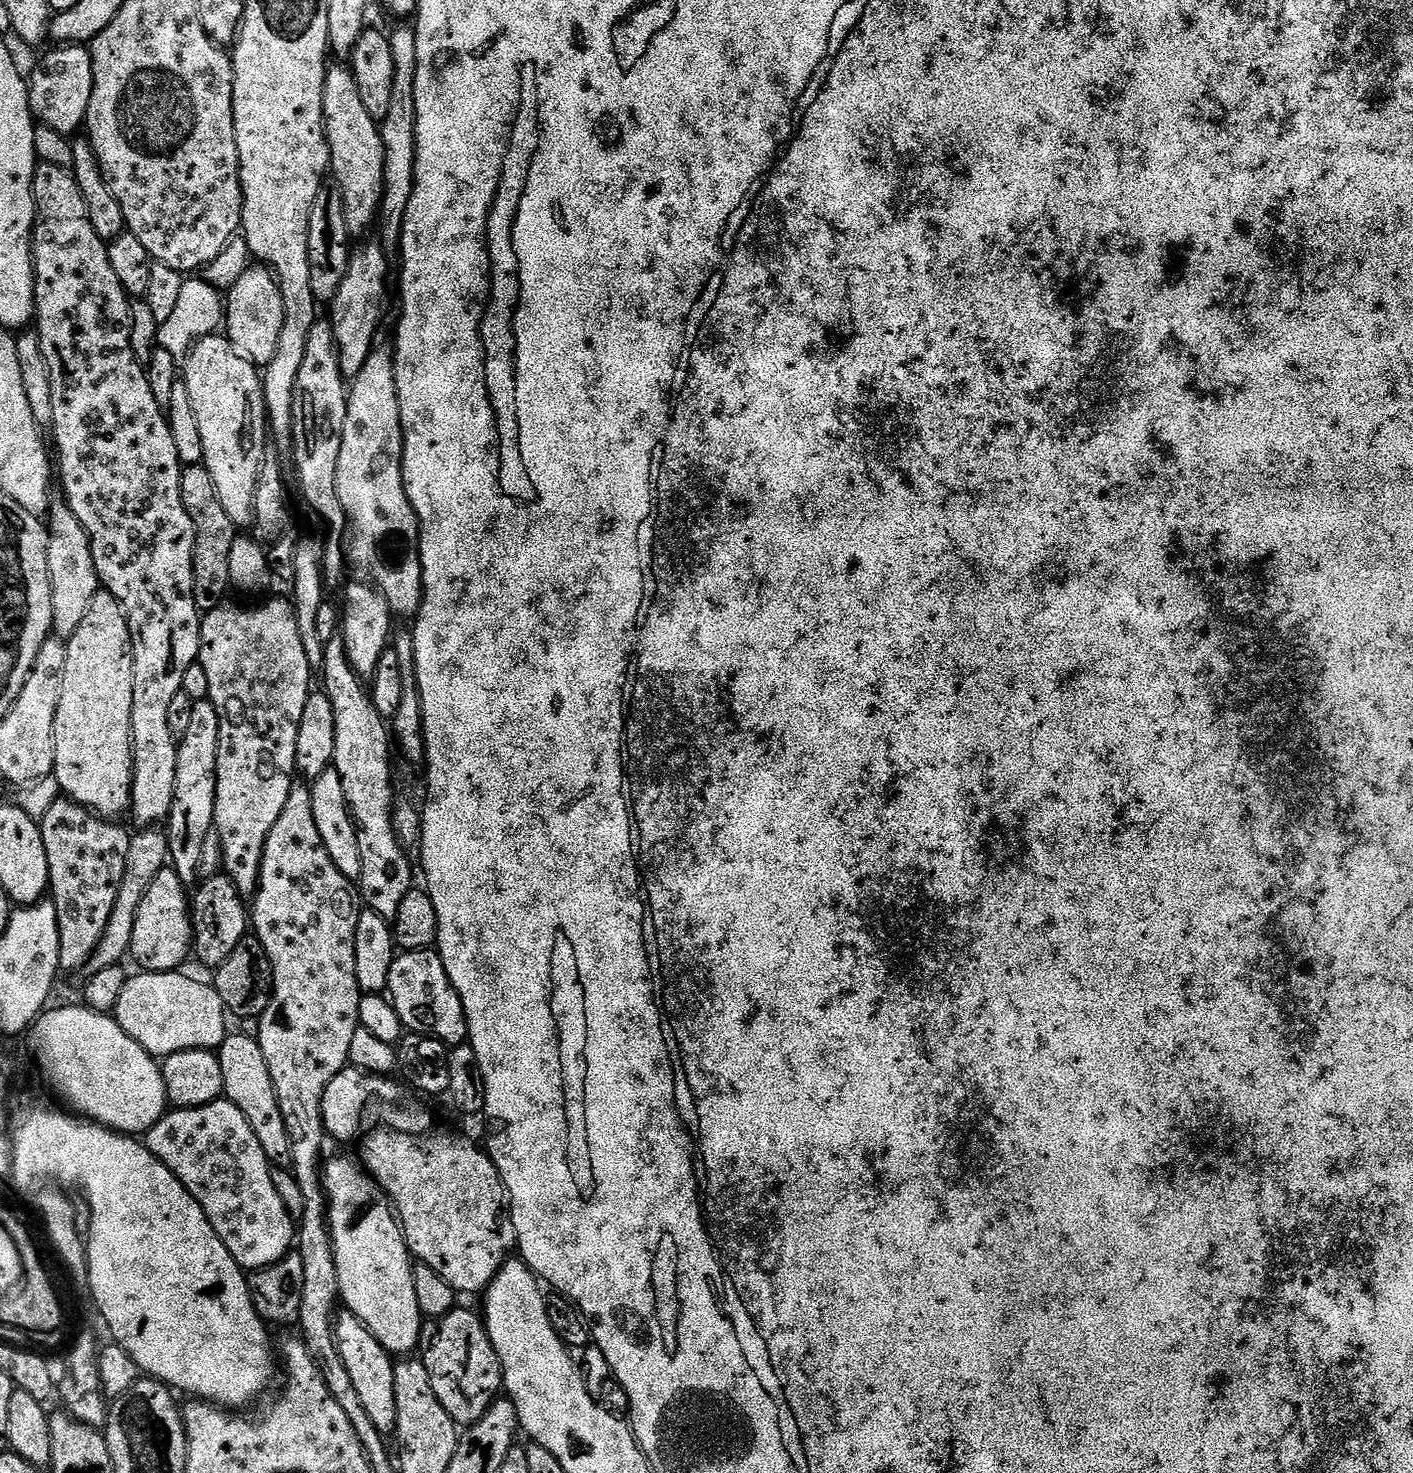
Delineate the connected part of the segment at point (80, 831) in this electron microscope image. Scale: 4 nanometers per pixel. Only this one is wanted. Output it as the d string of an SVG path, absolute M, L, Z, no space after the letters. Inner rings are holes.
M61 798L46 810L39 820L42 842L46 842L46 862L50 862L50 899L54 910L58 910L58 954L61 973L87 969L88 959L102 942L106 926L114 914L114 902L118 902L118 886L122 886L122 874L126 874L126 853L130 850L132 836L120 825L103 816L97 816L75 804L73 800Z

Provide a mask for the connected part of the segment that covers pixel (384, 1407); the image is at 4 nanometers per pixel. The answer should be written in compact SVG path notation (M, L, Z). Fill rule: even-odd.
M341 1311L335 1317L336 1345L342 1354L342 1362L350 1374L350 1382L354 1382L354 1390L358 1390L358 1398L366 1409L370 1422L374 1422L374 1430L388 1438L395 1433L398 1422L398 1398L394 1398L394 1356L387 1352L370 1334L370 1330L353 1312Z

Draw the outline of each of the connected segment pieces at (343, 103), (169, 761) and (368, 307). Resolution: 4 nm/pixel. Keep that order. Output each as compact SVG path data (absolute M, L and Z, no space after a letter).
M344 62L331 65L322 90L324 141L330 150L330 176L342 194L342 214L346 216L349 237L360 238L377 223L384 197L384 147L377 120L370 118L358 95L351 67Z
M37 163L32 193L36 203L36 225L32 227L32 265L36 281L34 282L34 298L36 314L34 331L40 336L42 354L46 354L46 366L50 366L50 402L54 406L54 418L50 425L52 436L56 439L54 456L58 461L58 484L64 487L63 499L74 510L78 522L88 531L91 537L90 550L94 558L96 573L103 591L114 594L120 600L130 626L132 639L132 661L134 662L134 706L132 707L132 802L130 816L140 826L160 826L167 821L172 803L174 802L174 778L178 770L178 754L176 753L177 737L170 734L170 722L166 722L170 714L170 702L174 702L174 694L180 692L182 677L186 670L197 663L200 658L200 622L202 614L196 608L192 593L192 555L196 531L194 522L190 522L190 514L186 514L186 506L182 502L180 489L180 473L182 465L178 458L178 446L174 446L174 434L168 425L165 409L158 406L154 398L154 390L150 390L148 373L145 365L137 358L132 349L132 306L130 297L122 290L114 270L110 270L107 243L94 234L94 226L90 226L88 207L80 193L76 177L67 168Z
M379 242L360 244L357 248L355 245L348 257L346 278L342 278L338 294L330 301L330 323L334 330L334 342L338 346L340 370L345 378L354 378L359 374L377 343L376 331L380 328L380 319L384 316L384 299L388 296L388 264L390 258L385 255Z

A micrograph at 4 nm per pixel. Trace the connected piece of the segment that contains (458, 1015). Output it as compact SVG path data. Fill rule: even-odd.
M401 951L390 966L386 992L409 1033L429 1036L449 1046L468 1040L468 1023L462 998L458 998L458 990L454 990L446 974L446 966L442 966L439 951Z

